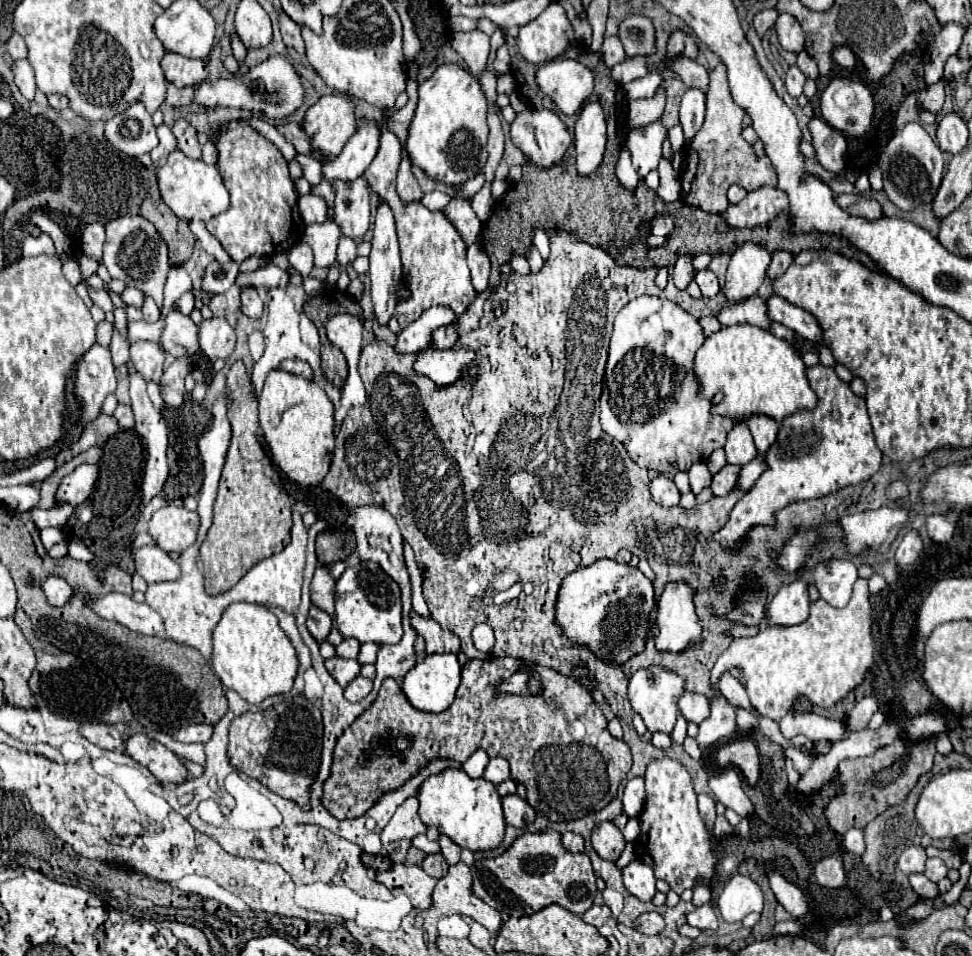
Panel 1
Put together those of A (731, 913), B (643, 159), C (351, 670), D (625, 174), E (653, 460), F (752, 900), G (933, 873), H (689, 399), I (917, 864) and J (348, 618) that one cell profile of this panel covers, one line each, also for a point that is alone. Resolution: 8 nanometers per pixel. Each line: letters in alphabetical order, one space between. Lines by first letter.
A F
B
C
D
E H
G
I
J

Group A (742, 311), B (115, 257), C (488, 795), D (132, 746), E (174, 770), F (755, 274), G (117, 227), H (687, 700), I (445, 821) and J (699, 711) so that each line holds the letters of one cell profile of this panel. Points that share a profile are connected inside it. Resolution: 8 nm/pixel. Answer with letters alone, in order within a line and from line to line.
A
B G
C I
D E
F
H J

